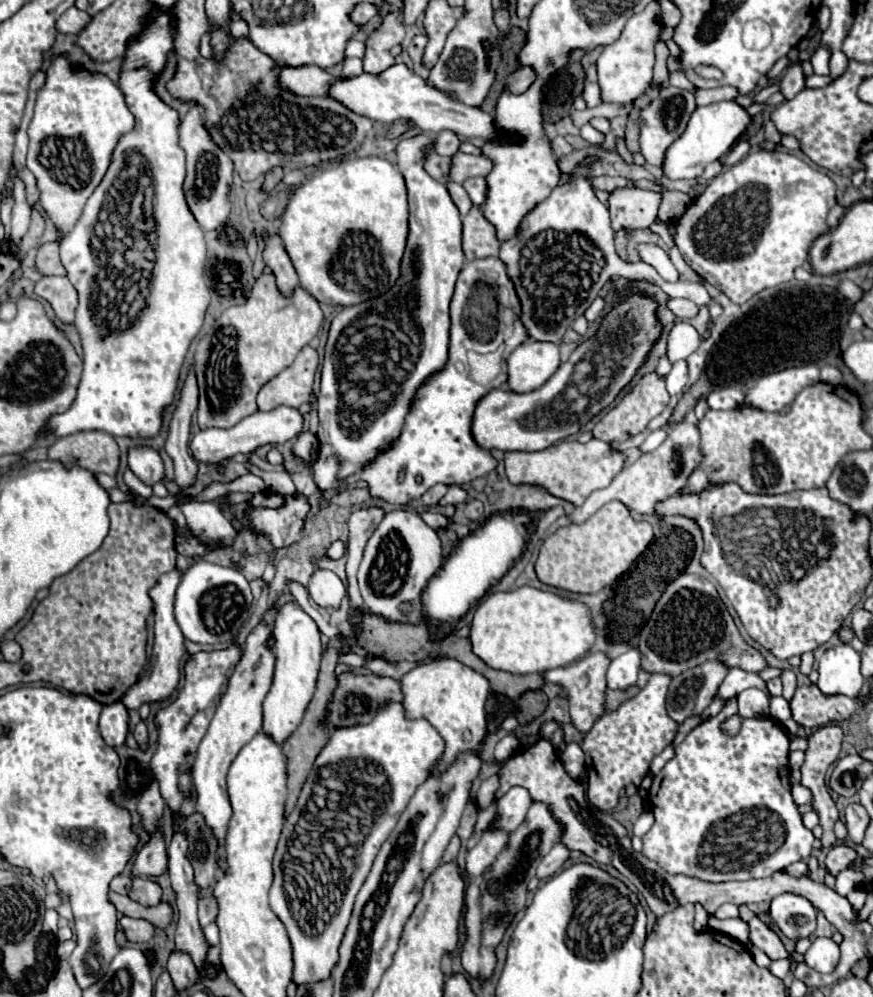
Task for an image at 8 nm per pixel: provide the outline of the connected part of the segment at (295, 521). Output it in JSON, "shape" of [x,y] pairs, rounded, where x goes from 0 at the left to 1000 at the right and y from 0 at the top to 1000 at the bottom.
{"shape":[[[338,493],[333,497],[324,497],[324,508],[320,510],[283,510],[281,522],[290,528],[290,534],[306,538],[313,550],[329,550],[345,542],[354,512],[356,506],[352,497]]]}

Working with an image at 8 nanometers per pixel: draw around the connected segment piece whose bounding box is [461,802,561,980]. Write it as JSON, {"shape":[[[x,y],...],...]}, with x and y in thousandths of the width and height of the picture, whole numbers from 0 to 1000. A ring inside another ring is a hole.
{"shape":[[[608,806],[601,824],[583,837],[583,845],[576,855],[569,859],[567,867],[560,869],[546,881],[540,881],[533,895],[533,945],[528,951],[528,967],[537,981],[558,983],[565,979],[569,969],[567,951],[574,947],[581,929],[588,925],[592,915],[601,913],[604,907],[604,887],[613,879],[613,873],[622,859],[640,845],[640,826],[629,816],[624,806]]]}

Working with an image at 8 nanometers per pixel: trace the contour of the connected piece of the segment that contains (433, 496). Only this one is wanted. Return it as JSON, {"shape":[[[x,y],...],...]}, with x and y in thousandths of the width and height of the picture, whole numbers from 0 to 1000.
{"shape":[[[498,485],[496,489],[491,489],[491,491],[482,497],[482,504],[485,504],[487,508],[498,508],[498,506],[512,495],[512,491],[514,491],[512,485]]]}

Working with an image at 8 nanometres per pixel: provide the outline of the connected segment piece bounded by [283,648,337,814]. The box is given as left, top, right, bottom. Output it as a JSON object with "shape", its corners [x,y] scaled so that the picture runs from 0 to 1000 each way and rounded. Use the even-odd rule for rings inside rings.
{"shape":[[[377,650],[372,656],[370,656],[370,664],[368,664],[368,674],[365,674],[365,682],[363,682],[363,692],[359,696],[359,702],[356,706],[352,708],[349,712],[349,718],[342,726],[342,730],[331,738],[331,742],[324,746],[324,756],[329,760],[329,816],[336,812],[340,800],[342,800],[342,794],[359,770],[359,764],[361,760],[368,756],[368,752],[372,750],[375,742],[377,742],[377,734],[375,734],[375,728],[368,728],[365,726],[365,720],[370,718],[372,714],[372,708],[375,708],[375,702],[379,700],[379,694],[384,690],[384,676],[381,676],[381,670],[386,666],[386,652],[384,650]]]}

